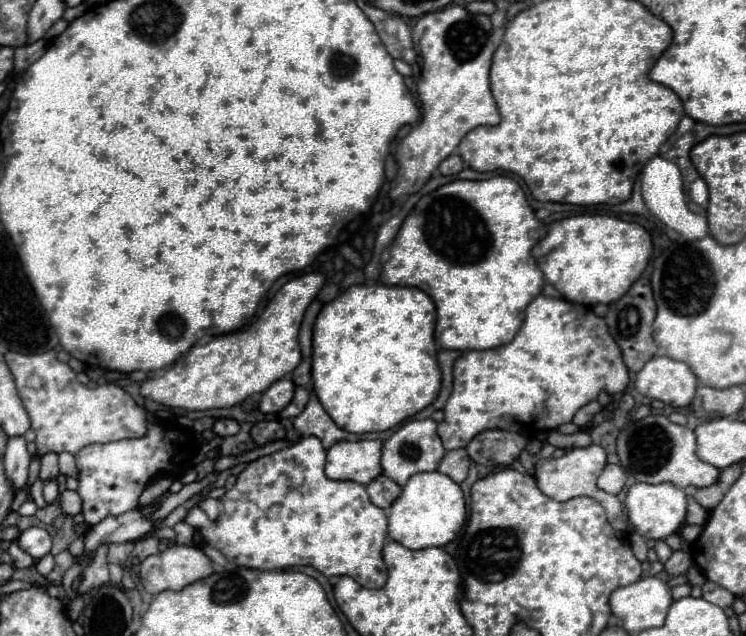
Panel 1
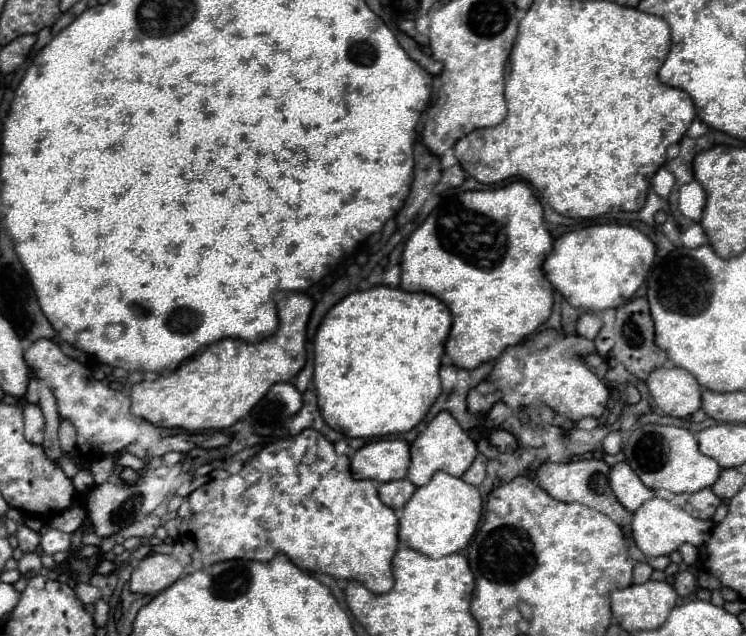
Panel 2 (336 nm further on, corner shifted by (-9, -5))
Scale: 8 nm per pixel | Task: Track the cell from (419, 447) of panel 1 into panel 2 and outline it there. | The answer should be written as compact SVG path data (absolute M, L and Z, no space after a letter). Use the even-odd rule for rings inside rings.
M440 412L426 430L410 444L410 468L408 468L408 480L414 482L414 486L424 486L436 470L442 470L452 476L462 476L468 466L472 464L476 456L476 444L468 436L466 430L458 426L458 422L448 414Z

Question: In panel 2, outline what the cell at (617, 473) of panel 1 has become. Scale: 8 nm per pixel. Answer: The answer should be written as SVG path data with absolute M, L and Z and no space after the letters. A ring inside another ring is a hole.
M620 462L612 468L610 486L612 486L616 498L622 502L622 506L630 512L638 510L646 500L650 500L654 496L654 492L648 490L640 482L640 478L634 474L634 470L626 462Z

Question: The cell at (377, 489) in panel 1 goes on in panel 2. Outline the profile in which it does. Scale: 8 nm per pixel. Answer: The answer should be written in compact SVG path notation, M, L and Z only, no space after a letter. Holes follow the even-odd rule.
M402 478L402 480L392 480L392 482L384 482L384 484L378 486L380 500L382 500L386 506L394 508L394 510L402 508L402 506L412 498L414 490L416 490L416 486L414 486L410 480L406 480L406 478Z

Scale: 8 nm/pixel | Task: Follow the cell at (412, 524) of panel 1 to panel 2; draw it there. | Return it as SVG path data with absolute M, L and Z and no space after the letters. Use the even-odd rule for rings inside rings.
M438 472L426 486L416 488L410 502L400 512L398 538L402 546L418 550L430 558L442 558L462 550L482 516L482 498L476 486L470 486L462 478Z

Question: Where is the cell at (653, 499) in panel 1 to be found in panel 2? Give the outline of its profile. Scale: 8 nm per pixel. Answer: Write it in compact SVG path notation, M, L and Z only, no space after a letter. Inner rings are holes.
M654 496L634 512L632 534L634 534L634 540L636 540L638 548L648 558L652 558L652 556L662 556L662 554L668 556L686 542L694 544L694 546L702 546L704 540L708 538L712 526L714 526L712 520L698 520L698 518L690 516L686 510L682 510L680 506L676 506L676 504L672 504L664 498Z

